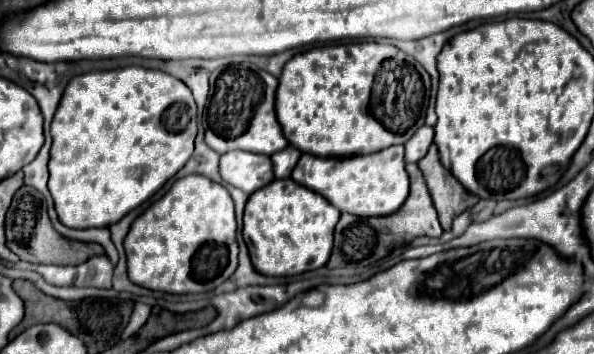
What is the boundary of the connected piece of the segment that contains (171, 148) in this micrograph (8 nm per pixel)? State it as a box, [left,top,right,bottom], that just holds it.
[49,66,197,228]

